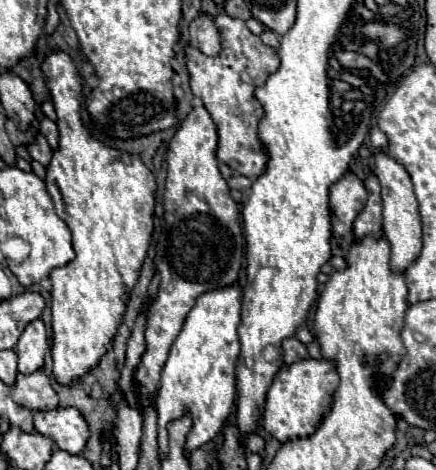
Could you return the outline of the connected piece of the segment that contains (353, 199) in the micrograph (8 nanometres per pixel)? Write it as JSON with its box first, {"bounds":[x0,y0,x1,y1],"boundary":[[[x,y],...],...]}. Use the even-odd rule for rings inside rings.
{"bounds":[331,174,367,236],"boundary":[[[345,174],[331,186],[331,224],[333,236],[349,236],[353,222],[367,200],[367,190],[355,174]]]}

